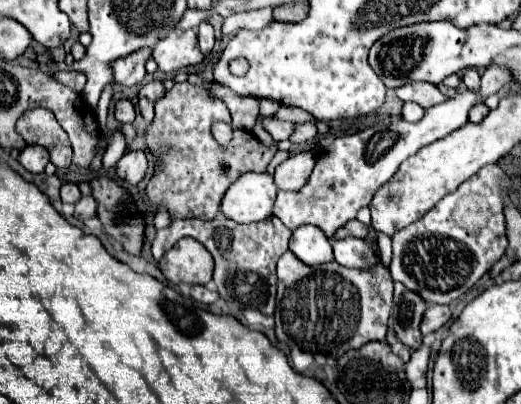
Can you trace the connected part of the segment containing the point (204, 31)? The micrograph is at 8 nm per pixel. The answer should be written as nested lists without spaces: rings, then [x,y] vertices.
[[[202,22],[198,26],[198,42],[200,42],[202,54],[210,54],[212,46],[214,46],[214,28],[212,28],[212,24]]]

